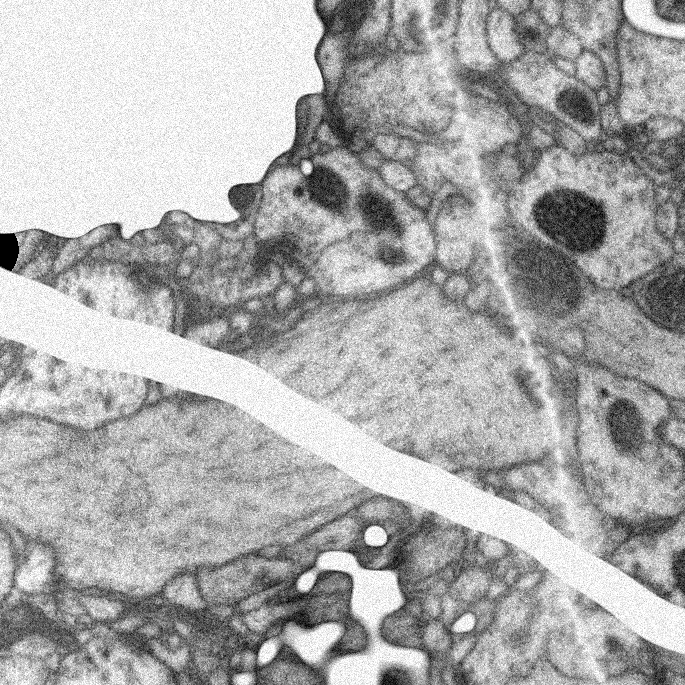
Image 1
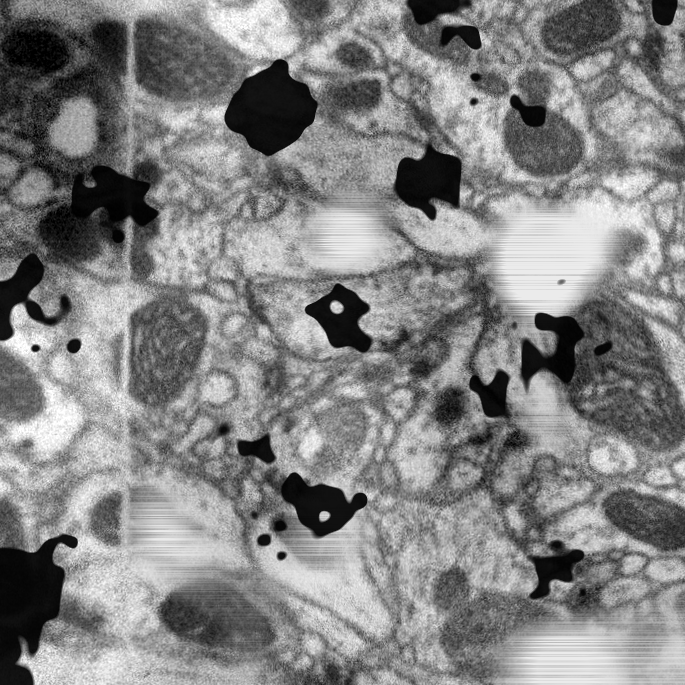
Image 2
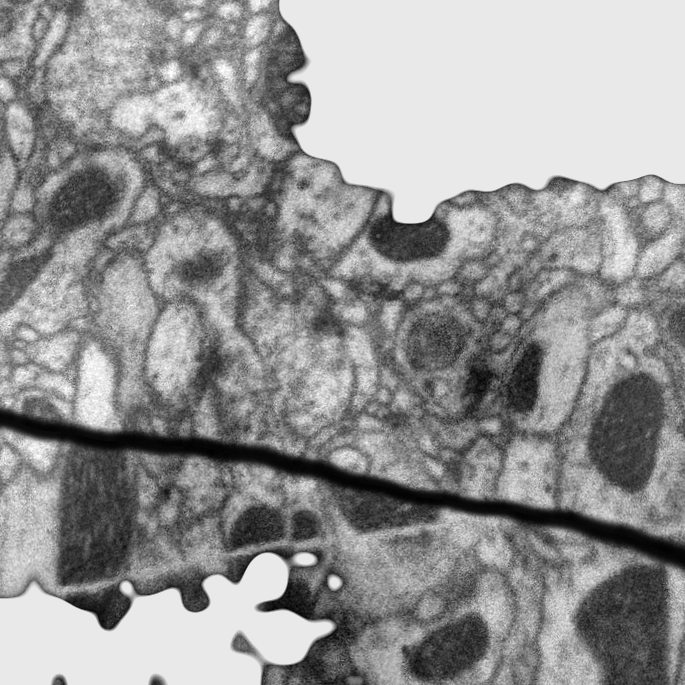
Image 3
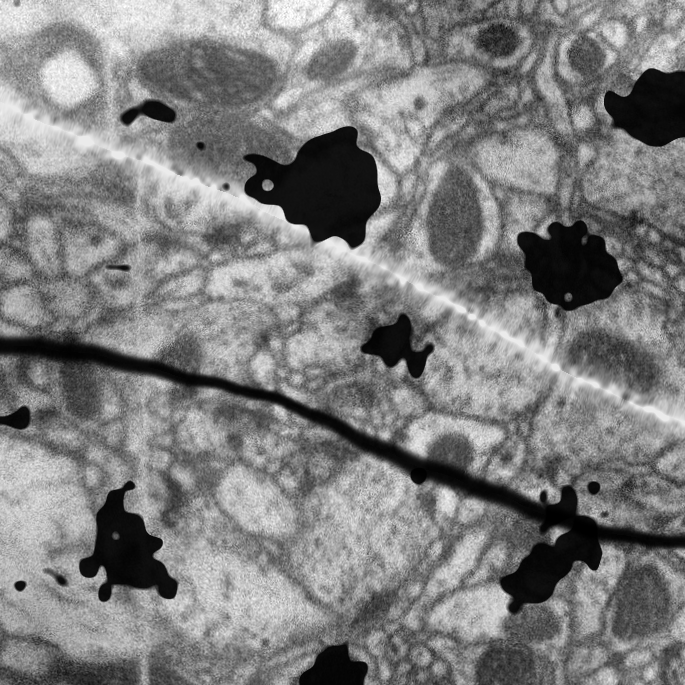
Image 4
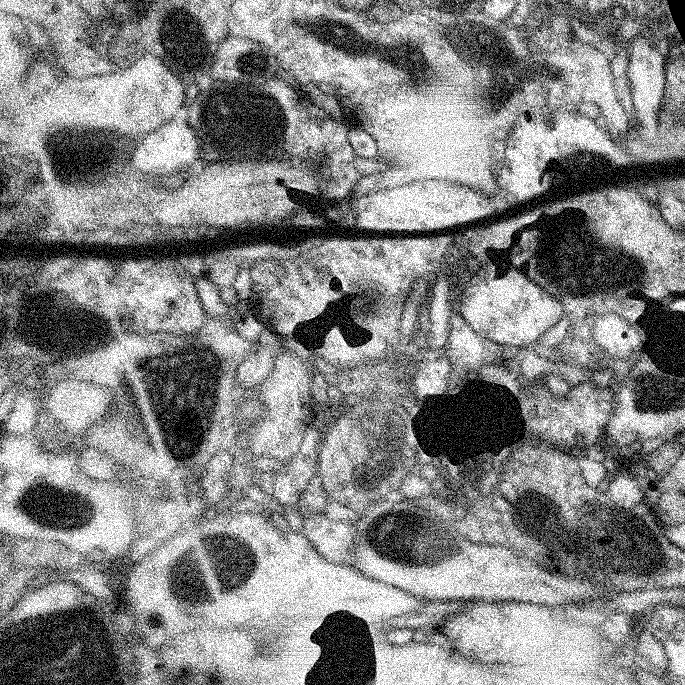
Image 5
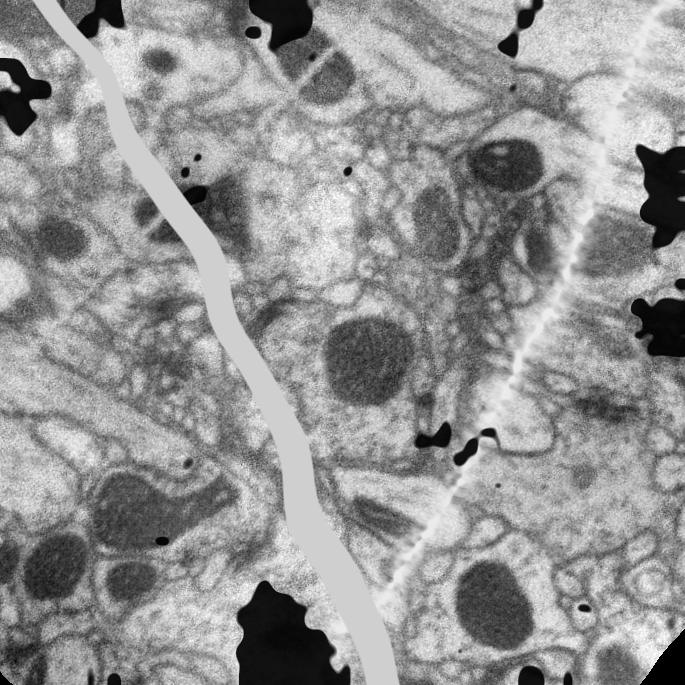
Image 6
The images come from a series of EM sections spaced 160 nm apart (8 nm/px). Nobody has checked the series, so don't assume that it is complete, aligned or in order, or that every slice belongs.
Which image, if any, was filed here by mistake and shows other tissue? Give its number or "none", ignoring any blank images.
1

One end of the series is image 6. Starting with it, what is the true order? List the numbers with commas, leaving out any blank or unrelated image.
6, 5, 2, 3, 4

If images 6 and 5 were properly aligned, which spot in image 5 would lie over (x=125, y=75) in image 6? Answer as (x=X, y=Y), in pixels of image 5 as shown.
(x=33, y=485)

